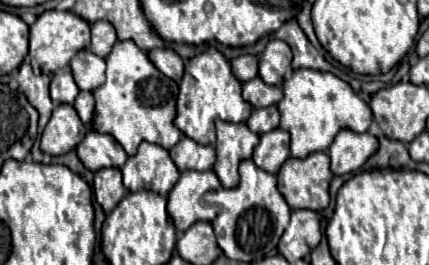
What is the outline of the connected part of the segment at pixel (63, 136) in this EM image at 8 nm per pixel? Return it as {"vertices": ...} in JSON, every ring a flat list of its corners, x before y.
{"vertices":[[58,104,52,120,46,124,40,140,40,150,50,156,60,156,74,150,86,134,86,126,78,118,74,106]]}

